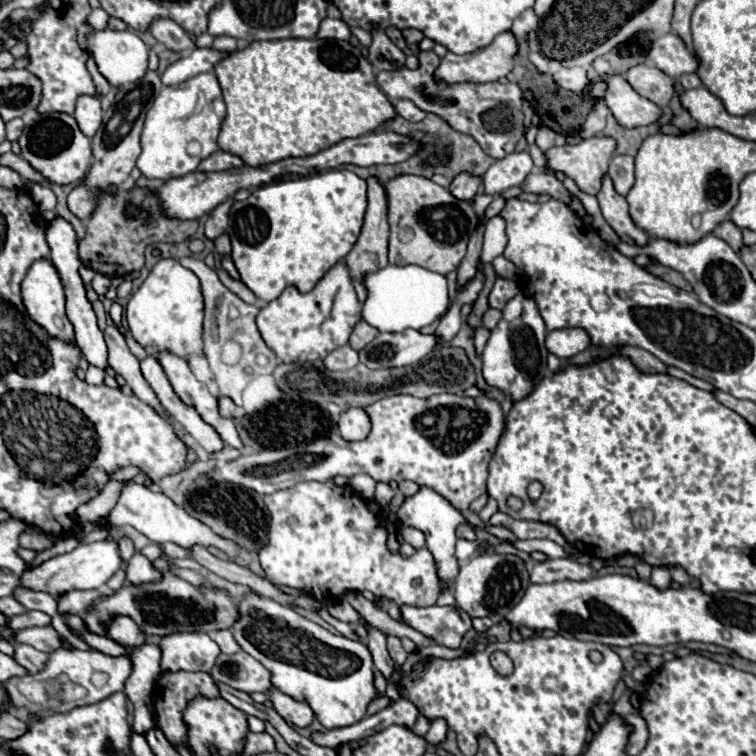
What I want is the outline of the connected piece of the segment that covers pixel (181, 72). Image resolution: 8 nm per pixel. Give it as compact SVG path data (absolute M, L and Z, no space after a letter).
M196 49L196 51L188 53L186 57L178 59L176 63L172 63L164 71L162 85L178 85L178 83L188 81L188 77L196 77L198 73L212 71L214 65L224 57L226 57L226 53L220 53L214 49Z

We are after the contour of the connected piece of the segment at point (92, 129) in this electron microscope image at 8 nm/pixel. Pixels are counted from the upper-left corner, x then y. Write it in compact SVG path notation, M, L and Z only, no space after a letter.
M88 95L80 97L78 103L76 103L74 119L78 121L80 131L82 131L86 137L94 137L94 133L96 133L98 127L100 127L100 121L102 121L100 101L98 101L96 97L88 97Z

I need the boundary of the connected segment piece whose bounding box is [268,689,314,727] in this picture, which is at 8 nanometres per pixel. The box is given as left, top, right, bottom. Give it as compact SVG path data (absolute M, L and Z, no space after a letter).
M268 689L268 699L272 701L274 711L294 727L308 727L314 719L314 711L306 703L296 701L278 689Z

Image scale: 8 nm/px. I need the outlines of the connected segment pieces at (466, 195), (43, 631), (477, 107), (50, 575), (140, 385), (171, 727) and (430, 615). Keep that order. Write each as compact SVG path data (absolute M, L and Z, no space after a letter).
M460 173L460 175L454 177L454 181L450 183L448 191L450 191L456 199L460 199L460 201L470 201L470 199L478 193L480 185L482 185L482 179L480 179L480 177L472 177L472 175L468 175L468 173Z
M31 627L16 631L16 641L32 645L44 653L55 651L62 645L62 639L58 637L58 632L52 627Z
M422 51L418 55L420 67L416 71L412 69L396 69L396 71L382 71L378 73L376 81L378 87L392 99L410 99L420 109L428 113L436 113L444 117L456 131L472 135L480 147L492 157L502 159L510 155L518 143L518 139L524 135L524 115L522 115L522 91L516 83L458 83L458 85L444 85L434 81L434 71L438 65L438 55L434 51Z
M104 539L104 541L96 541L96 543L80 543L72 553L58 555L50 561L42 563L40 567L26 569L22 573L22 585L30 587L34 591L46 591L46 593L58 597L58 595L64 595L72 589L98 589L122 565L124 565L124 561L120 557L120 549L114 539Z
M106 327L104 329L104 339L108 345L108 365L126 379L126 383L132 387L134 395L148 403L156 413L160 413L164 419L170 419L170 413L160 405L156 393L152 391L152 387L144 381L142 373L140 373L140 361L130 353L126 339L122 337L122 333L116 327Z
M162 673L154 685L154 691L152 691L152 709L154 709L154 719L156 719L156 725L162 729L164 737L172 743L172 745L184 745L186 749L190 749L188 745L188 725L184 725L184 719L182 719L182 713L184 709L188 707L188 701L192 701L194 697L198 695L210 695L210 697L220 697L220 691L214 683L214 679L208 675L208 673Z
M402 607L402 621L412 629L432 637L438 645L458 649L462 645L464 633L472 629L470 615L460 607Z

